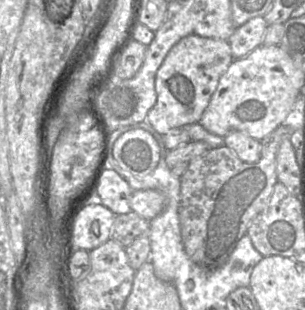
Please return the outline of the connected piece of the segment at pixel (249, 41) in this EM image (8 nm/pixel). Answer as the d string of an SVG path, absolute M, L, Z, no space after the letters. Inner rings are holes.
M256 16L236 27L227 39L234 58L246 56L263 42L268 24L263 16Z

